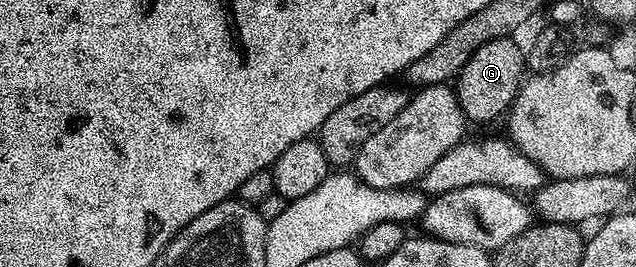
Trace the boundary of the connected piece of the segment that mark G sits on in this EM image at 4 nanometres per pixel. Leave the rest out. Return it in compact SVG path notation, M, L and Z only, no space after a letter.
M514 37L498 38L481 44L481 48L477 48L473 56L469 56L459 77L454 79L453 89L468 123L502 119L511 109L511 102L525 81L525 50L515 41Z

